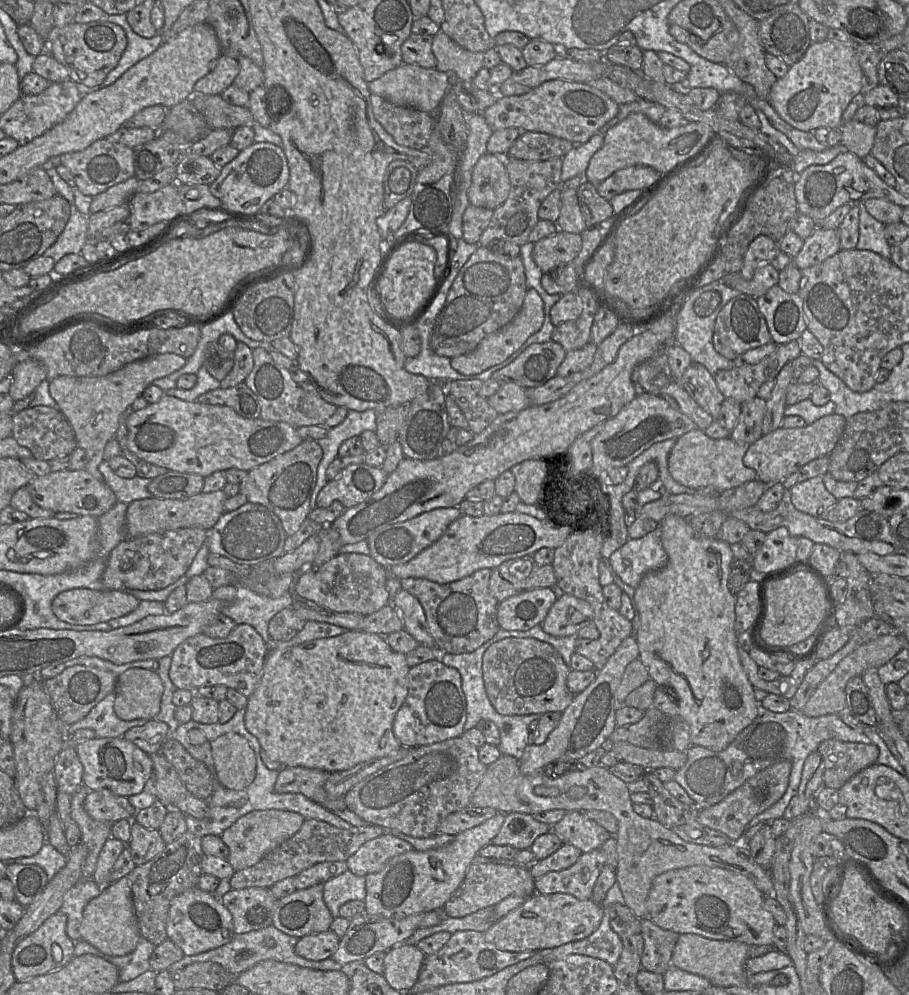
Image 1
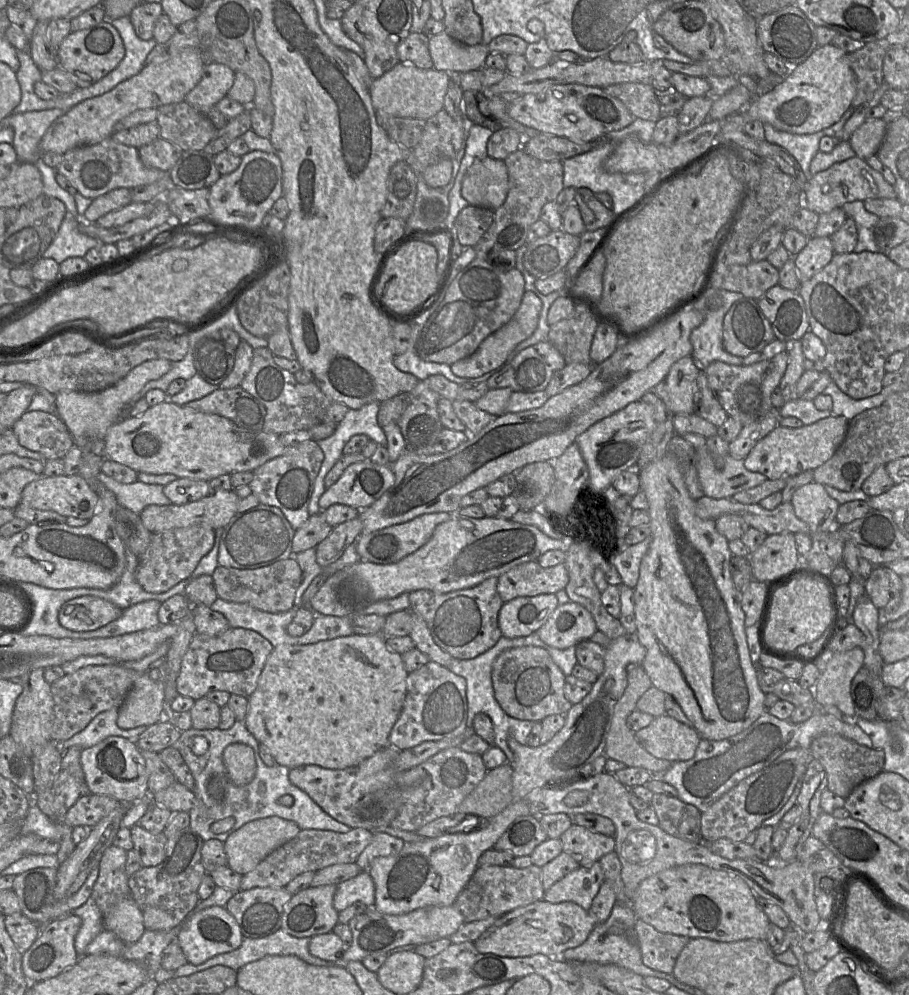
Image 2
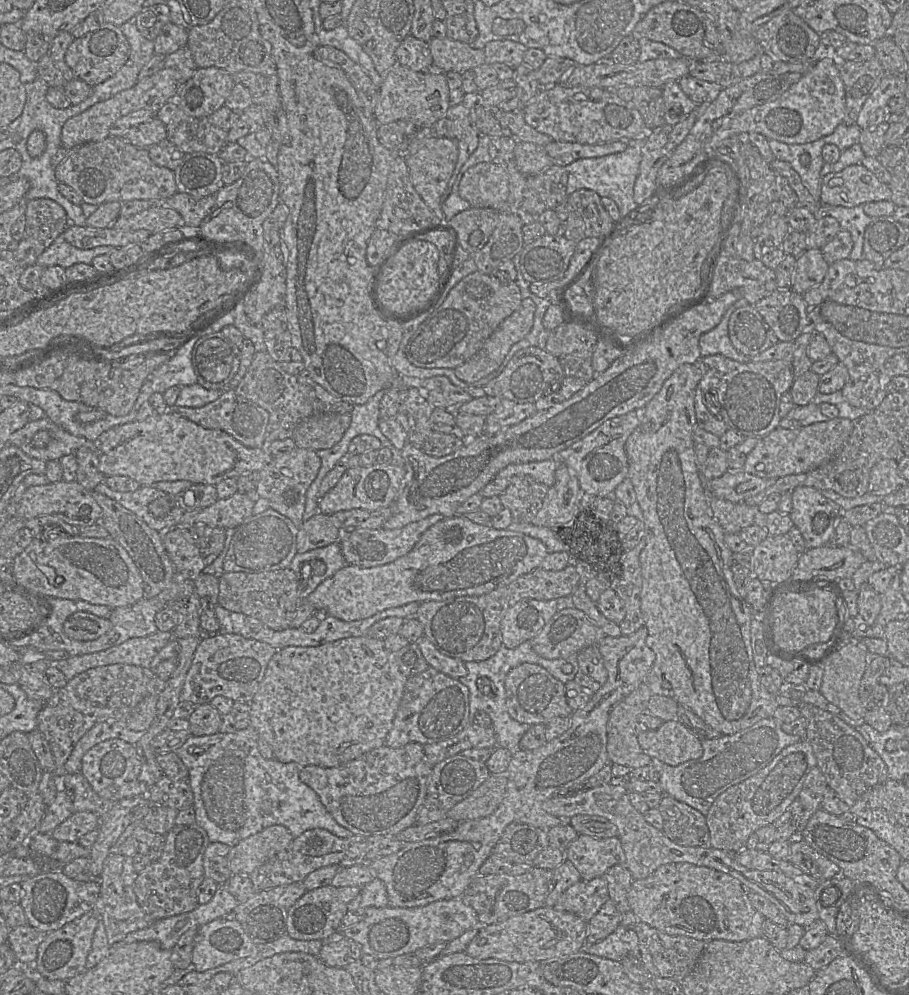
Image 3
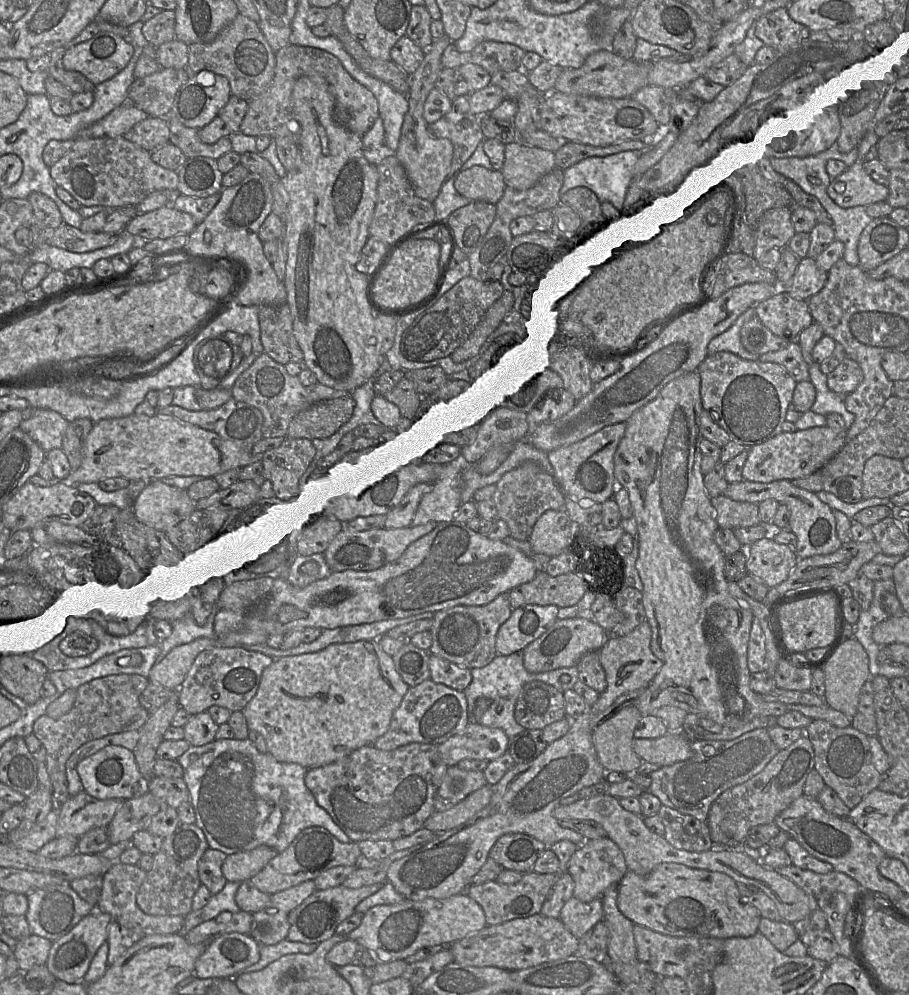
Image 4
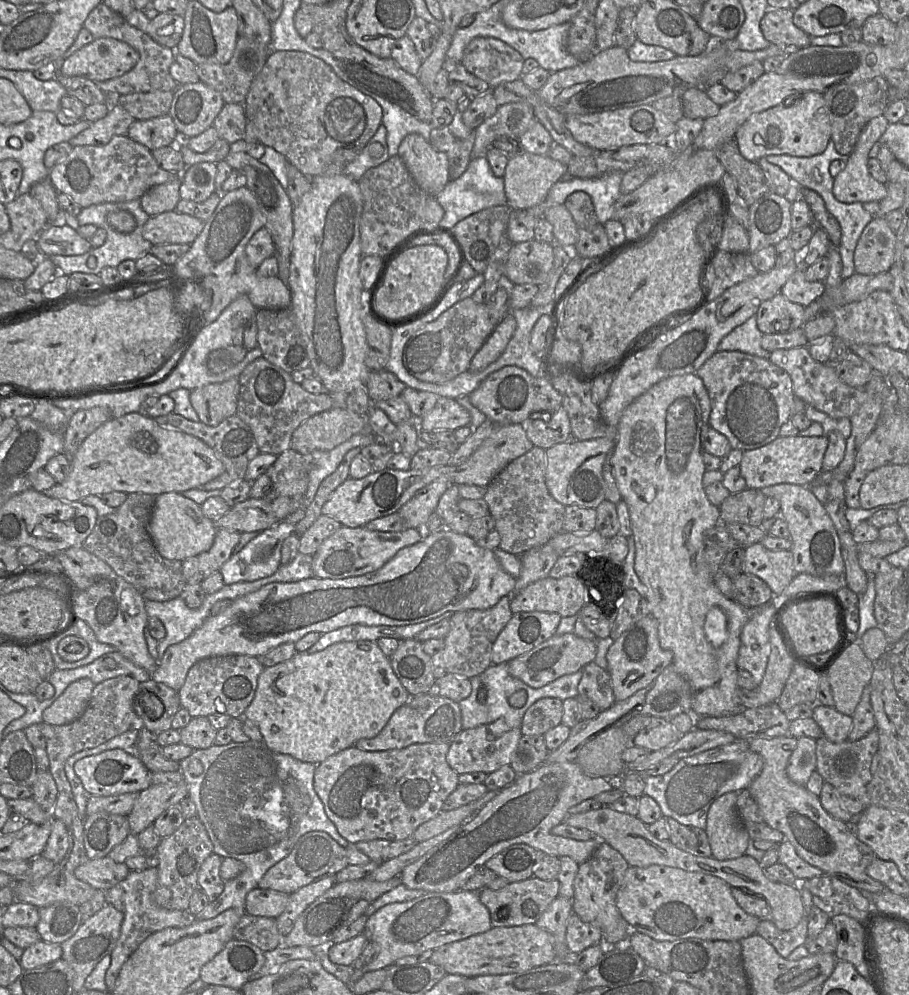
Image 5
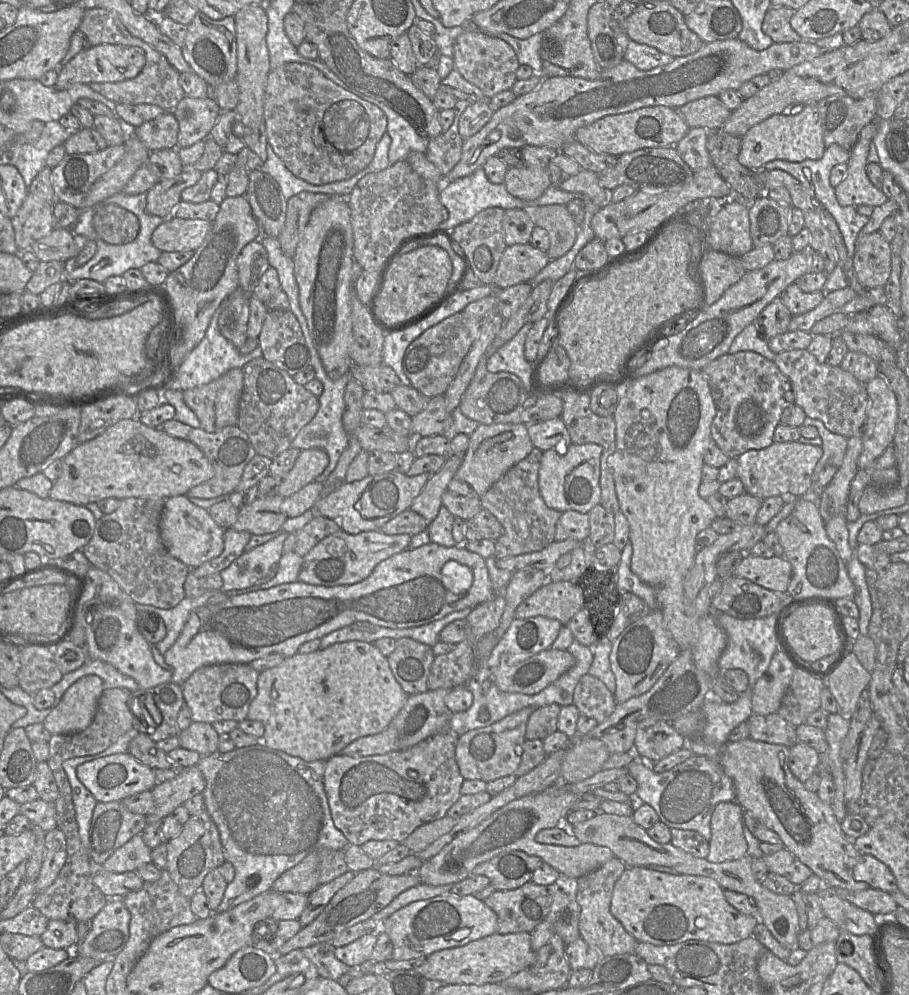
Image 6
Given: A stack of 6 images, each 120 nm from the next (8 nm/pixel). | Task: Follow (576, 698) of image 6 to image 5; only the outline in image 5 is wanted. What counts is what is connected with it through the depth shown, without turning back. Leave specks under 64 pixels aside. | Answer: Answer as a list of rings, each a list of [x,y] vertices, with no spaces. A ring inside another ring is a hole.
[[[592,661],[584,666],[582,672],[578,684],[578,695],[590,699],[601,711],[610,708],[616,700],[607,670],[600,668]]]

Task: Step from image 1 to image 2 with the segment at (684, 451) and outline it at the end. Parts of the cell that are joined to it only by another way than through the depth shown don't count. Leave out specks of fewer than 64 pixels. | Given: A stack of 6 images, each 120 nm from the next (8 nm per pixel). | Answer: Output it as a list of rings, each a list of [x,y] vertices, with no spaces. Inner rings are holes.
[[[706,445],[695,450],[694,466],[704,495],[715,499],[732,498],[736,493],[756,487],[767,480],[763,474],[747,470],[744,460],[735,459],[731,455],[724,457],[724,466],[718,469]]]

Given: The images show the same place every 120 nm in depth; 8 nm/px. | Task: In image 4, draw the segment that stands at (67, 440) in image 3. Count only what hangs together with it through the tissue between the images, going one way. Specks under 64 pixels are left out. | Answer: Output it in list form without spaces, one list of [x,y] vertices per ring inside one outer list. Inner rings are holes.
[[[35,409],[30,418],[25,418],[20,429],[31,436],[46,452],[62,449],[63,437],[70,425],[61,414],[49,409]]]

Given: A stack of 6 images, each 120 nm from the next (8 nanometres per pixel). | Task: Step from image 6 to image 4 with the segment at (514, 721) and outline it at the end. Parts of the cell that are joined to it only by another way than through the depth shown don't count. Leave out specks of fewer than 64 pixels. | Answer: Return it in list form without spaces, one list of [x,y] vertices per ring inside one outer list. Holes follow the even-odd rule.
[[[470,721],[462,732],[437,747],[442,761],[450,767],[464,759],[495,760],[507,752],[509,738],[500,728]]]

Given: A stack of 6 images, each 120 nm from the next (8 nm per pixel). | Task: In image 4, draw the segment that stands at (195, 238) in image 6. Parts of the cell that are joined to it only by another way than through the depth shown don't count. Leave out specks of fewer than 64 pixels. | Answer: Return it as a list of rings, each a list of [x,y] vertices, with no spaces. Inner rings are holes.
[[[170,205],[137,215],[125,229],[139,241],[167,239],[176,235],[189,235],[196,227],[193,217]]]

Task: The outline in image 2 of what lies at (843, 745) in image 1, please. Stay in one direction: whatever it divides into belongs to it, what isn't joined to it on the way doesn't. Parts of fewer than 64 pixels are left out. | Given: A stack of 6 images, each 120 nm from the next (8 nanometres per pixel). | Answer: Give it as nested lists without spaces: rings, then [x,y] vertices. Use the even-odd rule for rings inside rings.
[[[824,734],[815,738],[810,751],[812,757],[824,767],[827,774],[827,789],[844,799],[856,786],[884,771],[883,750],[866,747],[838,734]]]

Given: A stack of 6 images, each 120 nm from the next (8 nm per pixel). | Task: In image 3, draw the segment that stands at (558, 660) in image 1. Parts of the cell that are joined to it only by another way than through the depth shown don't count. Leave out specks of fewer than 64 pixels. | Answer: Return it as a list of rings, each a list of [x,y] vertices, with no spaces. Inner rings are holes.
[[[521,664],[505,676],[503,682],[504,702],[509,717],[528,726],[541,725],[557,718],[570,718],[571,709],[563,697],[563,685],[547,671],[534,665]]]

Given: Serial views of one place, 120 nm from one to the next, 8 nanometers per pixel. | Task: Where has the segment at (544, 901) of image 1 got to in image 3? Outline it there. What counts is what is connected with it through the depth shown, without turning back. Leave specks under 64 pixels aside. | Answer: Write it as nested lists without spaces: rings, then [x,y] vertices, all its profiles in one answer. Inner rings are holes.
[[[545,905],[490,926],[481,927],[465,949],[465,953],[478,961],[545,963],[581,951],[584,946],[585,931],[586,922],[574,914]]]

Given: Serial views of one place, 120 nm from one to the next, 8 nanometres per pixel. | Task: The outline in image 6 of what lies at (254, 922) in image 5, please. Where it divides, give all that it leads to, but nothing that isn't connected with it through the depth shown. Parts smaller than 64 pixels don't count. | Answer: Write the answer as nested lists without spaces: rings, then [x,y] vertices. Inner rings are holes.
[[[274,920],[258,922],[253,930],[253,947],[274,957],[279,948],[302,929],[298,920]]]

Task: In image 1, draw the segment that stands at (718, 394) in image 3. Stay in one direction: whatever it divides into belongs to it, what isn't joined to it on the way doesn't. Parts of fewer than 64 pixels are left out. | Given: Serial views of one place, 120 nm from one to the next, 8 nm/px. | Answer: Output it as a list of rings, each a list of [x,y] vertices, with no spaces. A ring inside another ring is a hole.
[[[798,340],[778,345],[775,352],[760,362],[752,365],[734,367],[732,369],[720,370],[714,375],[718,389],[725,398],[732,398],[739,403],[744,403],[757,396],[760,386],[768,381],[775,380],[781,369],[802,354]]]

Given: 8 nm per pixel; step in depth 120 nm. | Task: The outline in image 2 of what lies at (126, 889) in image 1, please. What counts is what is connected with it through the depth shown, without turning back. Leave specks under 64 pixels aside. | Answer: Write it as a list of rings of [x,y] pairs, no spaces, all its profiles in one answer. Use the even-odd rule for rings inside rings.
[[[131,895],[107,913],[103,922],[104,929],[114,933],[124,944],[137,942],[146,930],[142,913]]]

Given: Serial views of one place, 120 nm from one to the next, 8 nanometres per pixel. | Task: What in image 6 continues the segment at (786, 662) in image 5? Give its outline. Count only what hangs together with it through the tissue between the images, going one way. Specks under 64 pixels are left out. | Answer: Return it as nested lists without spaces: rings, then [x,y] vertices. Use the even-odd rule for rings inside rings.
[[[778,649],[766,672],[756,681],[752,693],[752,712],[757,715],[776,713],[790,686],[795,669]]]

